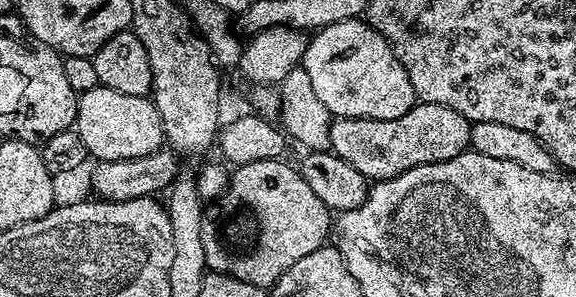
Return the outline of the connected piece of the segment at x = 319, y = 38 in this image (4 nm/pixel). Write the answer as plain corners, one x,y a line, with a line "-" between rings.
350,17
318,30
308,40
301,68
309,75
317,99
335,119
401,119
417,104
405,67
401,67
386,39
363,19

